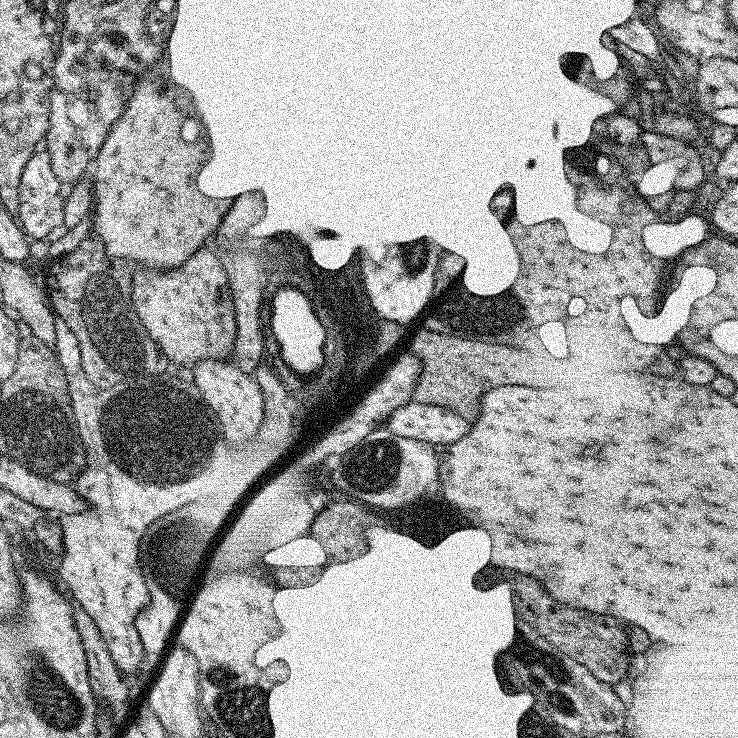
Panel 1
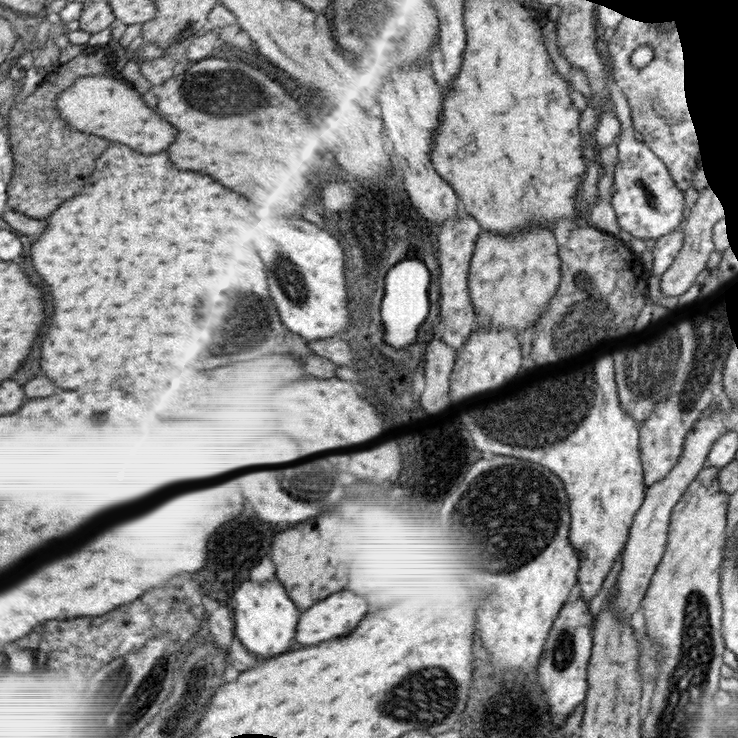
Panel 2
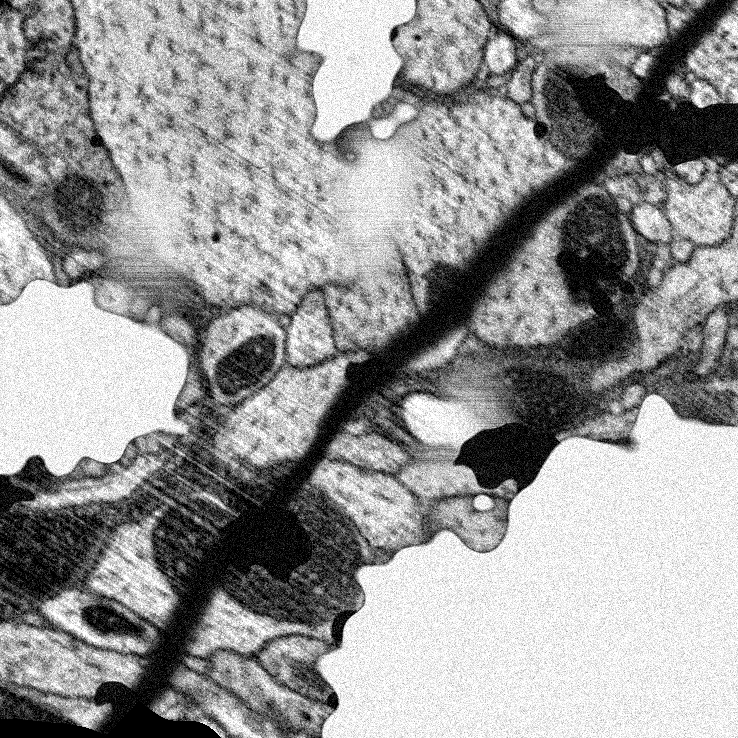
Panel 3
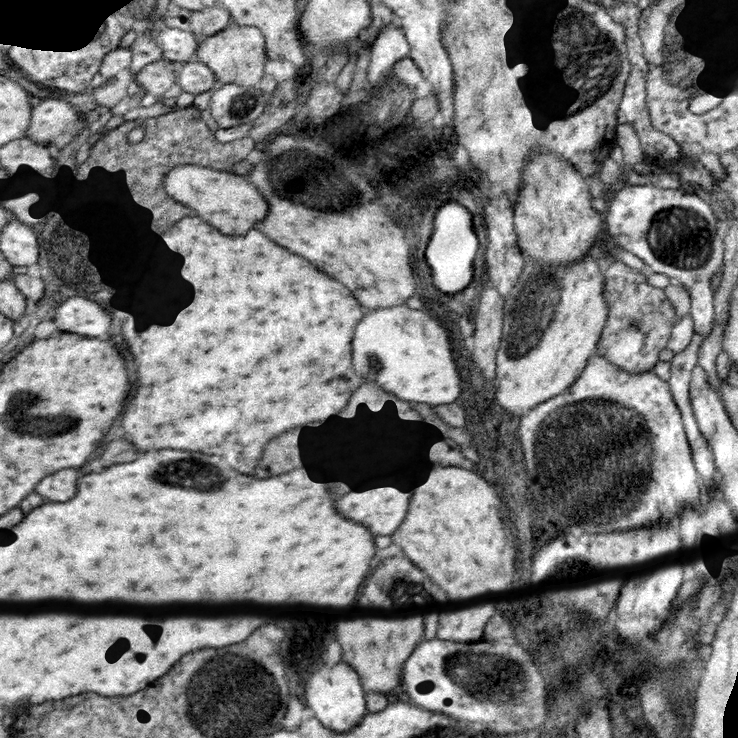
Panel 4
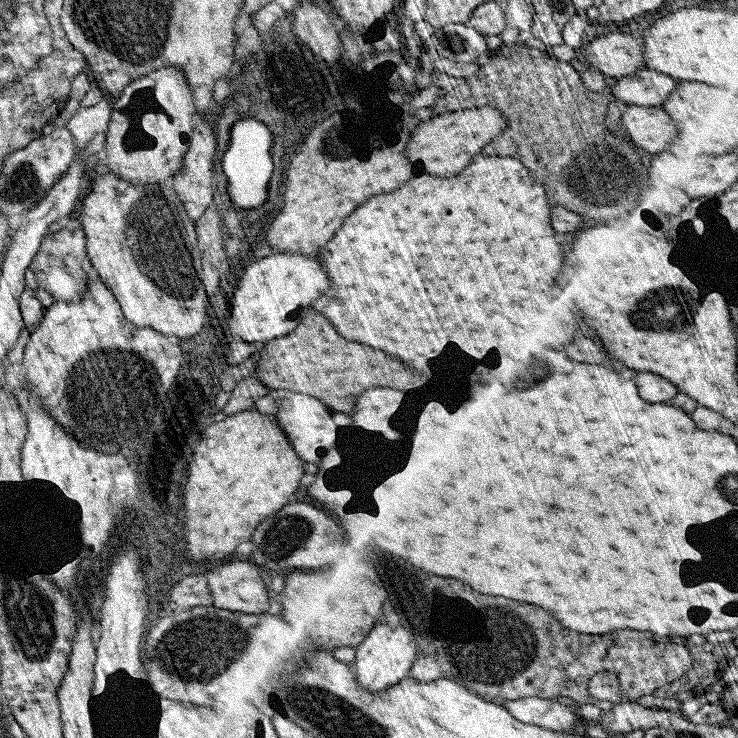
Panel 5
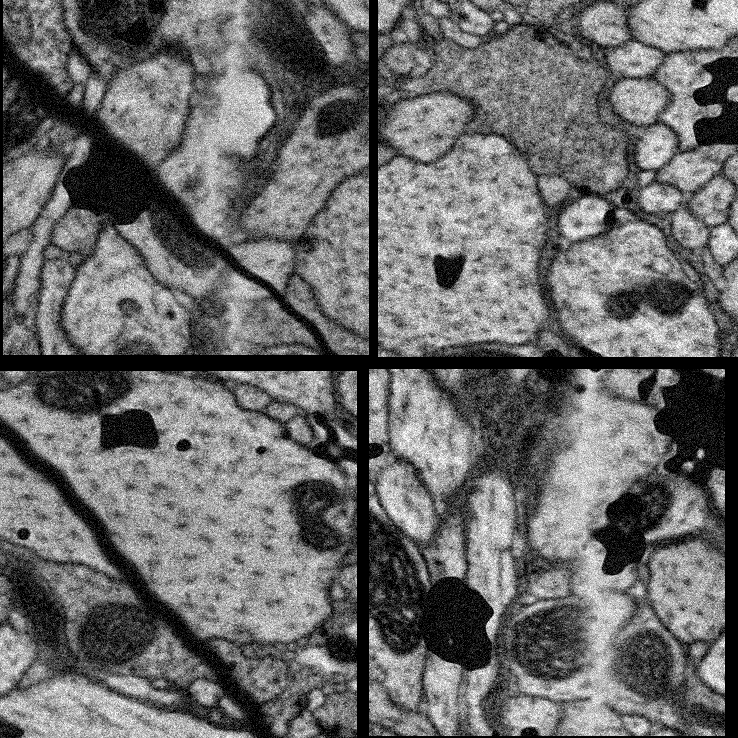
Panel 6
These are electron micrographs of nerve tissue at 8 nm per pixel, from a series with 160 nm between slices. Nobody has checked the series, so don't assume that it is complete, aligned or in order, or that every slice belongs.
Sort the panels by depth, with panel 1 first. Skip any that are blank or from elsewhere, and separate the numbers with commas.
1, 2, 3, 4, 5, 6

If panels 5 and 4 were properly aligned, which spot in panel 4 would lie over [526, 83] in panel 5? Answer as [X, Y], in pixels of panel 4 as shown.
[170, 147]

